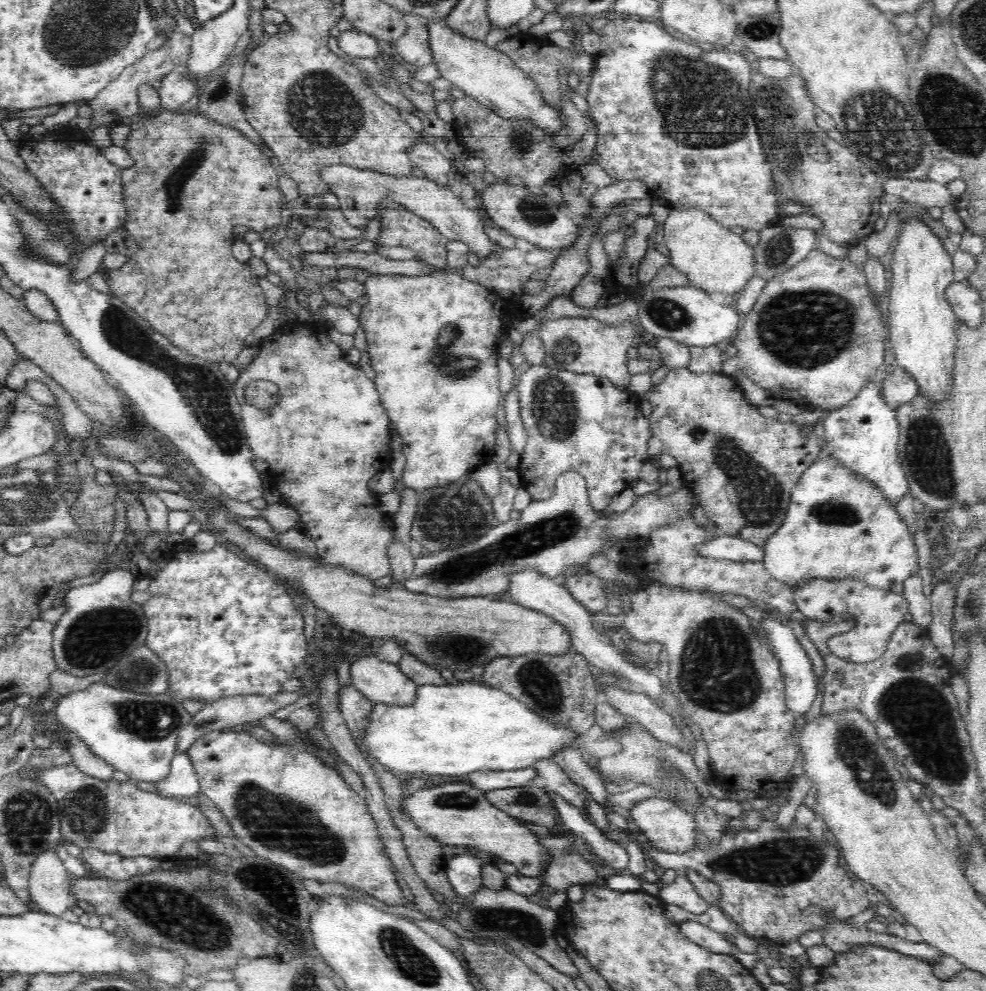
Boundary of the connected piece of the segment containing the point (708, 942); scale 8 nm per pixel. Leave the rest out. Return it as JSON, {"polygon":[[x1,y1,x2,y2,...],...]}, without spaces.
{"polygon":[[688,920,679,923,679,925,682,935,698,944,698,946,718,954,737,955,735,946,727,942,720,933,704,926,701,922]]}

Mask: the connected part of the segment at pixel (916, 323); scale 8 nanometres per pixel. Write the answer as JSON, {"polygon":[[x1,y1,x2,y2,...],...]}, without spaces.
{"polygon":[[910,218,908,224,902,228,900,242,896,250,892,250,891,260,892,288,889,289,889,307,892,312,886,320,888,339,892,340,892,351,895,354,897,367,909,372,918,385,919,394,926,397,930,403,940,403,946,400,952,389,952,370,954,370,954,350,957,342,956,320,951,304,946,300,945,290,954,284,953,261,948,253,944,252,942,242,936,240,932,229]]}

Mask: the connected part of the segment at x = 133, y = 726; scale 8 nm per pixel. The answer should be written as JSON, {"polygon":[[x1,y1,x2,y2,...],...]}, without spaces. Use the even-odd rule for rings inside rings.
{"polygon":[[99,681,84,690,64,695,54,707,54,716,60,726,70,734,77,734,82,742,102,760,112,765,120,775,144,782,156,782,169,776,171,760,177,749,178,733,193,717,184,709,184,705,171,692,162,694,138,694,130,690,116,688]]}

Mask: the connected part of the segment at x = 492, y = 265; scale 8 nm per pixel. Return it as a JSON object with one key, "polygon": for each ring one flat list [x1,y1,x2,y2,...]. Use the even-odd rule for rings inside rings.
{"polygon":[[520,242,513,248,490,253,488,258,481,259,476,266,467,264,465,269,461,270,461,275,462,278,470,279,470,282,478,283,487,289,491,289,504,299,518,302,523,294,522,284,535,277,536,273,549,267,558,255,561,255,561,249,550,250,548,248,540,248,531,242,525,242,524,244]]}

